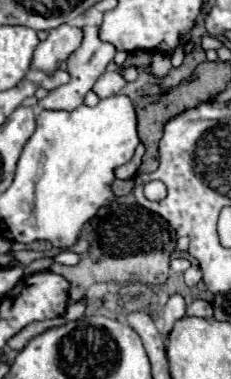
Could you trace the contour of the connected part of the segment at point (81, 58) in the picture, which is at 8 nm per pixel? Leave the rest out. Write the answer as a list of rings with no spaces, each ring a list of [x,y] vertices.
[[[84,27],[82,31],[84,31],[82,45],[72,55],[68,55],[68,59],[66,59],[66,71],[70,75],[70,81],[66,85],[60,85],[60,87],[48,91],[48,95],[38,101],[40,109],[50,109],[50,111],[66,109],[66,111],[70,111],[70,109],[80,107],[84,103],[84,95],[92,89],[92,85],[96,83],[96,79],[106,71],[106,65],[114,59],[116,47],[112,47],[110,43],[100,41],[98,27]]]

